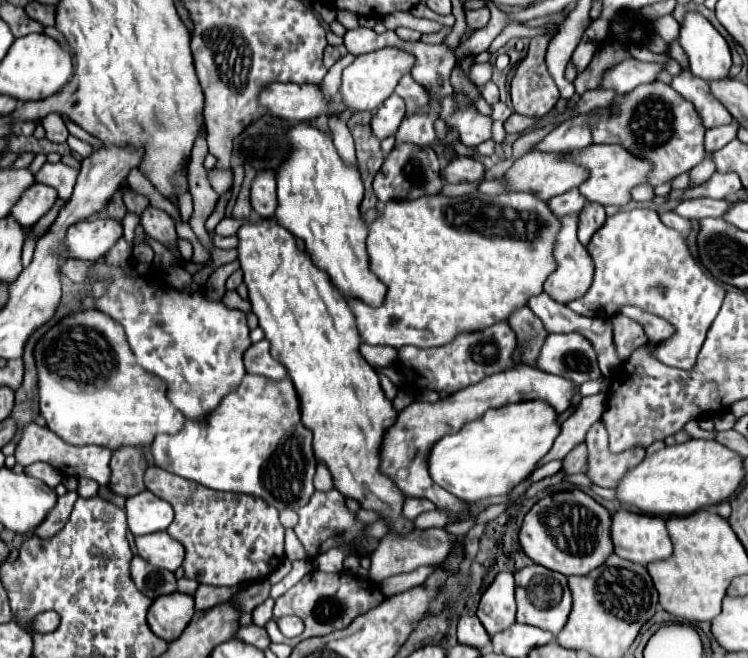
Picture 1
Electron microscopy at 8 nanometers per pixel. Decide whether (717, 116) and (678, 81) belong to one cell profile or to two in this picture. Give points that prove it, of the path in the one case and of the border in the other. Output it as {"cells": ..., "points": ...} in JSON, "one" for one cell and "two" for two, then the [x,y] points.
{"cells":"one","points":[[701,98]]}

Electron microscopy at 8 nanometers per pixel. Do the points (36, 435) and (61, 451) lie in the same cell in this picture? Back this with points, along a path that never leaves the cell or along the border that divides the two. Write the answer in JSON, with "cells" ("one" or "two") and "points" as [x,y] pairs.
{"cells":"one","points":[[38,448]]}

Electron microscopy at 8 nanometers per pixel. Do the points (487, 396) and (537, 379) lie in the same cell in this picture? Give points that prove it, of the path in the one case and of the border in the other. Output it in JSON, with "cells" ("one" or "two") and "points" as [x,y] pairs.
{"cells":"one","points":[[521,382]]}

